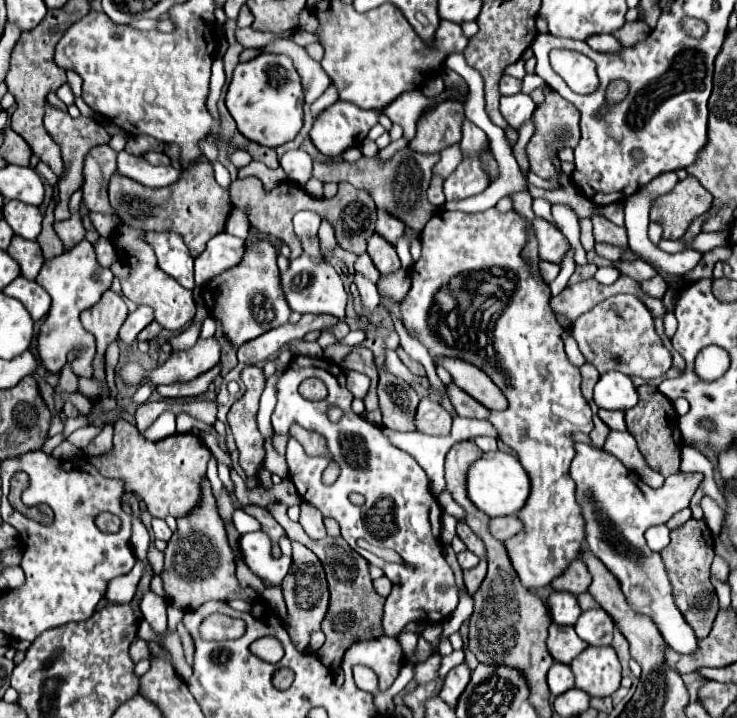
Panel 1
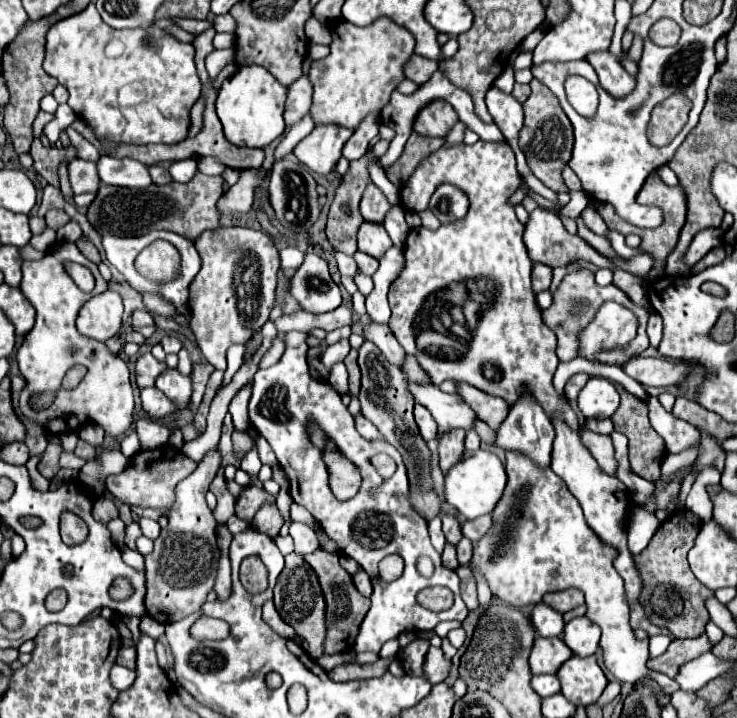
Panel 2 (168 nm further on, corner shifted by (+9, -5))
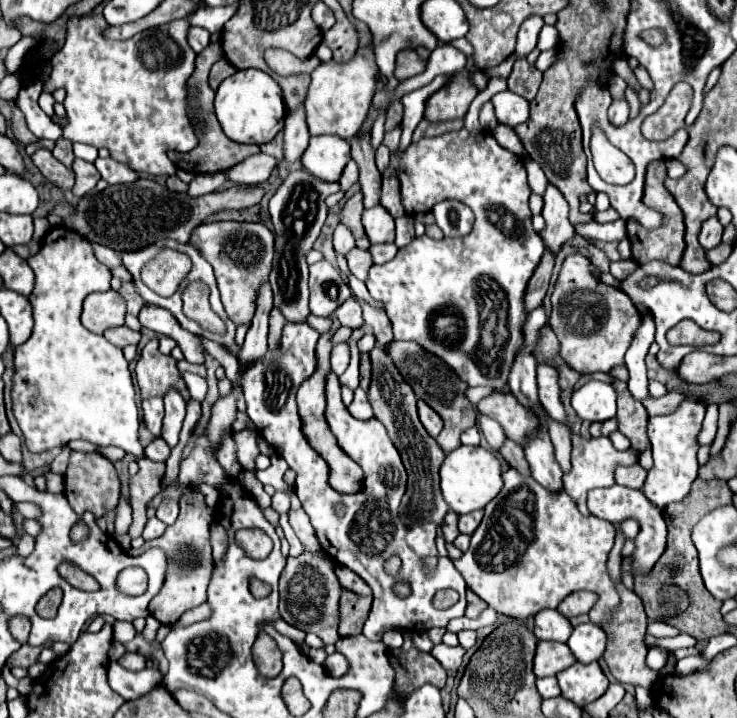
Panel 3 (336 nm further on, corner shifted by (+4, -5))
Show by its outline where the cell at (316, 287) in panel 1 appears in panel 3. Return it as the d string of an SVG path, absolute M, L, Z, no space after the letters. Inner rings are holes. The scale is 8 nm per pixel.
M327 260L311 264L309 272L309 308L315 316L331 316L351 296L351 290L345 284L343 274Z

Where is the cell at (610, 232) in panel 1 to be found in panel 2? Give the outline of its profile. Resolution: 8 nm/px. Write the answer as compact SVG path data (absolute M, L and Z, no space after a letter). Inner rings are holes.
M588 206L586 210L582 210L582 218L584 218L586 226L588 226L592 232L596 232L596 234L600 234L600 236L604 236L604 234L606 234L608 226L604 224L602 216L596 212L596 208L594 208L594 206Z

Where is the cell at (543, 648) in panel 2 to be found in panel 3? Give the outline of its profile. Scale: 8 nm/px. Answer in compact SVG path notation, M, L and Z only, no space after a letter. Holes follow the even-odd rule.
M539 642L535 652L535 676L555 676L557 672L569 668L575 664L577 658L573 658L573 652L567 644L561 642Z

